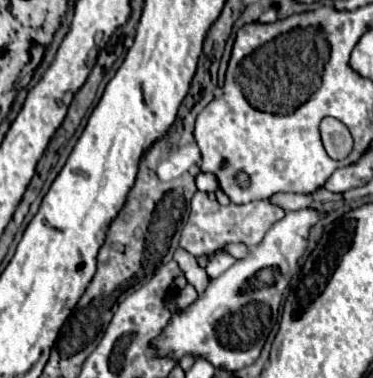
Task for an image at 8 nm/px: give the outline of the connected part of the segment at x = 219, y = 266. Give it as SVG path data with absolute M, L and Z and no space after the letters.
M217 252L217 254L213 254L213 258L207 262L205 270L207 270L209 278L217 278L217 276L221 276L221 272L225 272L233 262L235 262L235 258L233 258L231 254L227 254L227 252Z

